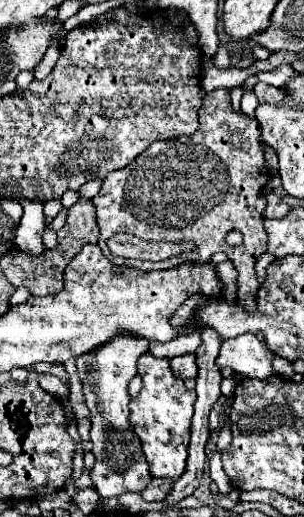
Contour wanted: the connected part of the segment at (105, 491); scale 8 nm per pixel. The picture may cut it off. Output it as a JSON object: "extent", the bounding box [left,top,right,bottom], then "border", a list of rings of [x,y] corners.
{"extent":[76,335,152,497],"border":[[[130,335],[114,337],[104,347],[82,355],[76,359],[76,367],[80,373],[80,383],[84,387],[86,405],[92,411],[92,429],[90,437],[94,443],[96,465],[92,467],[92,483],[98,489],[100,497],[114,497],[128,491],[144,491],[152,481],[150,467],[144,459],[140,439],[134,435],[128,421],[128,381],[136,375],[136,363],[144,351],[148,351],[146,339],[134,339]]]}

